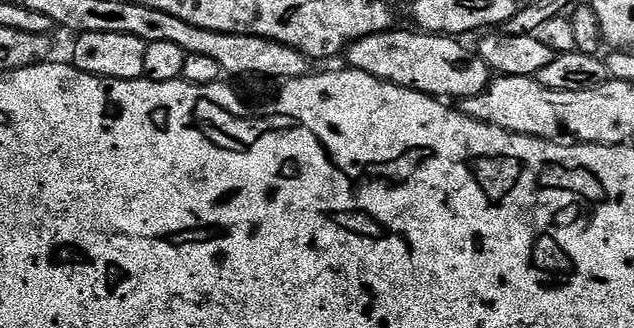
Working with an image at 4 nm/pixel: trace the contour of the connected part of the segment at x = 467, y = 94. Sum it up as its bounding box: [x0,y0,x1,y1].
[345,29,493,100]

